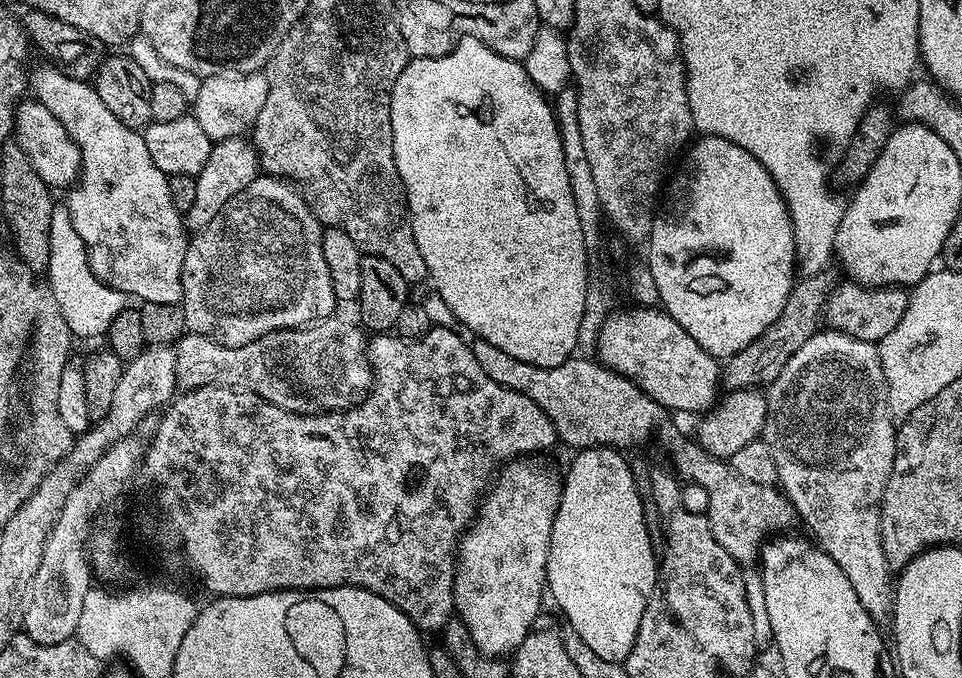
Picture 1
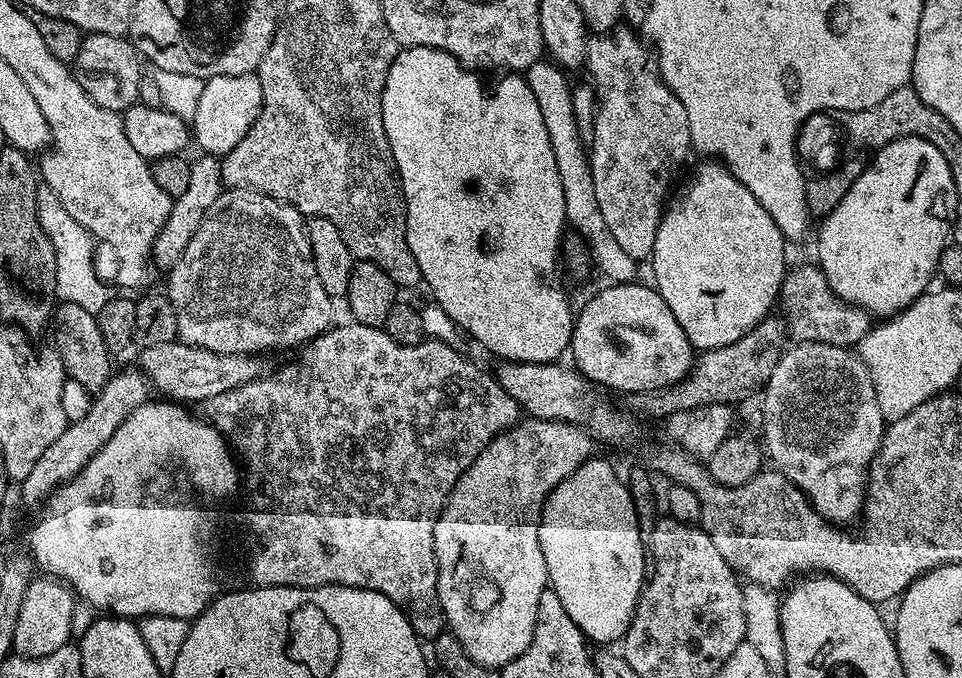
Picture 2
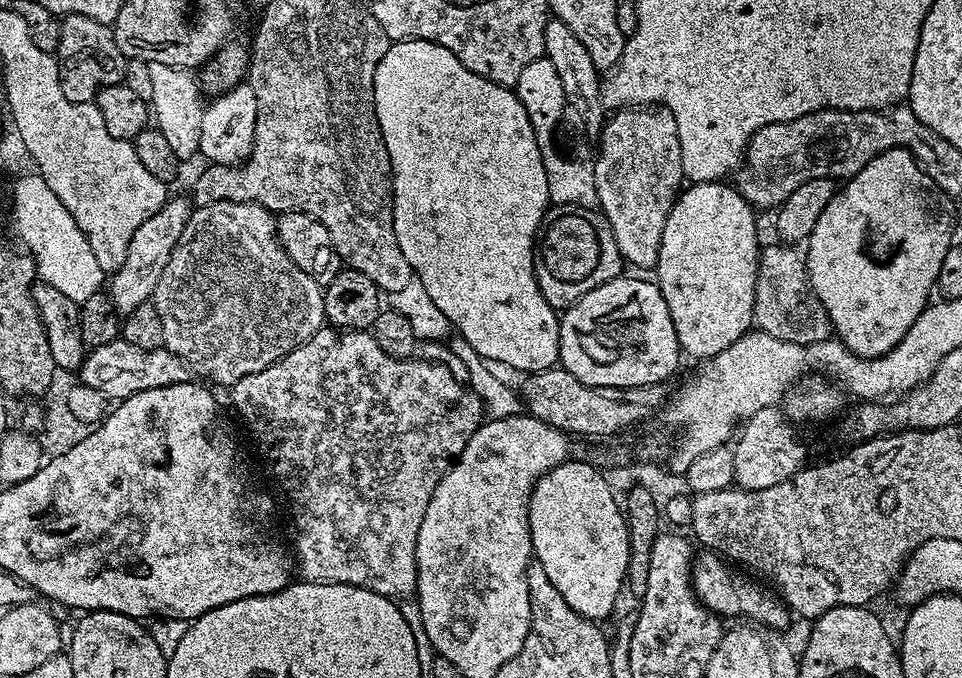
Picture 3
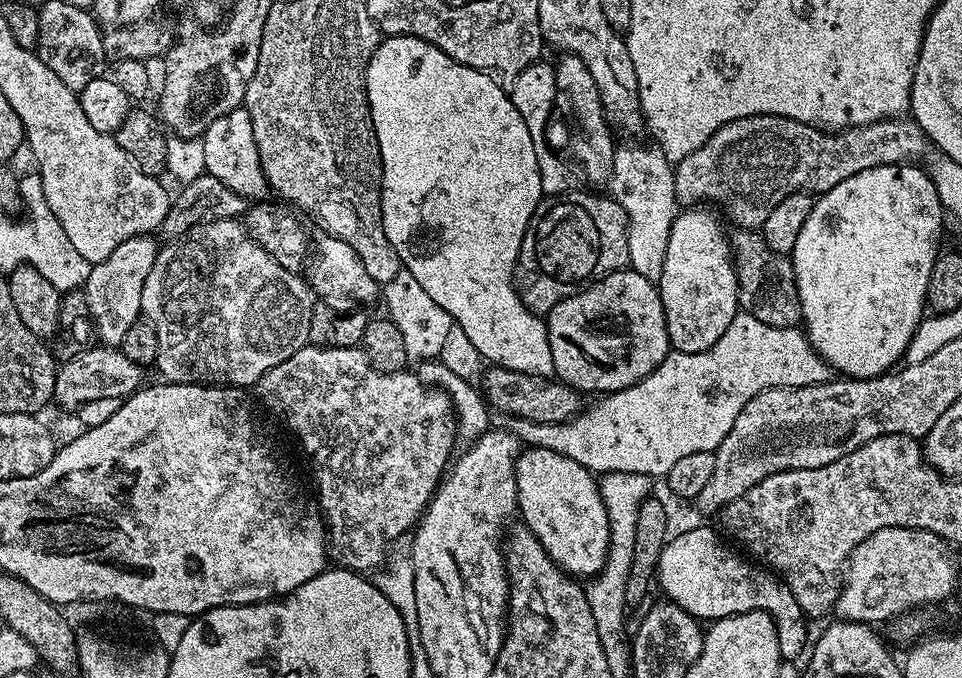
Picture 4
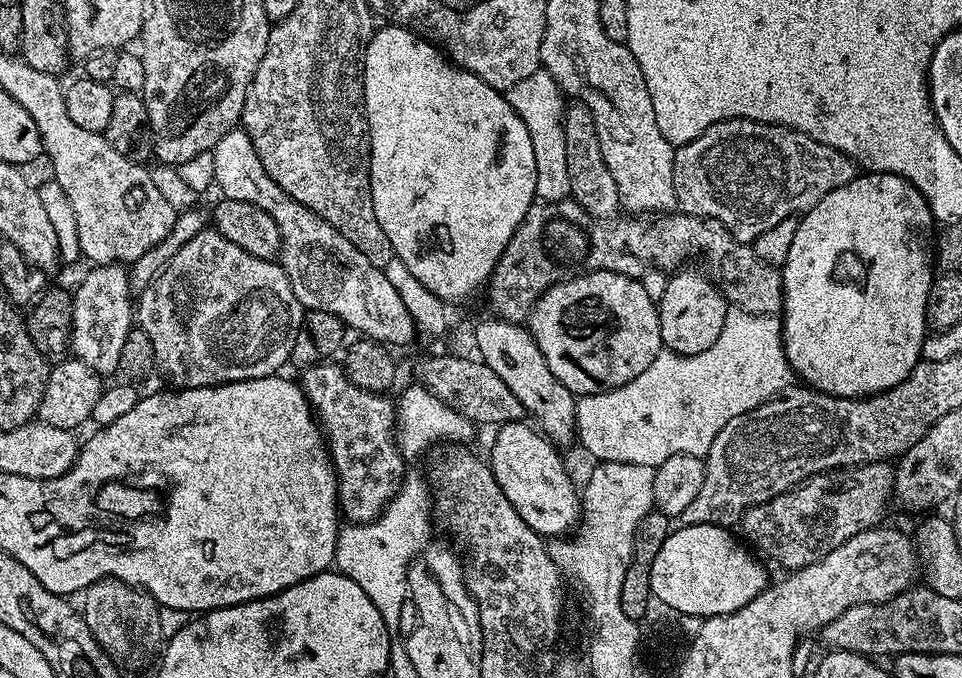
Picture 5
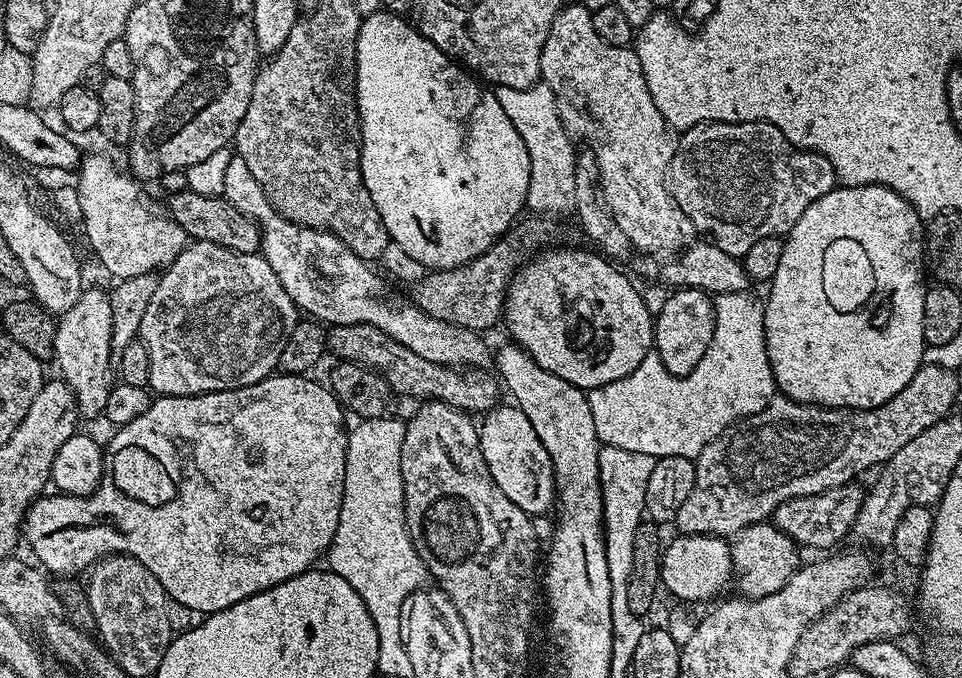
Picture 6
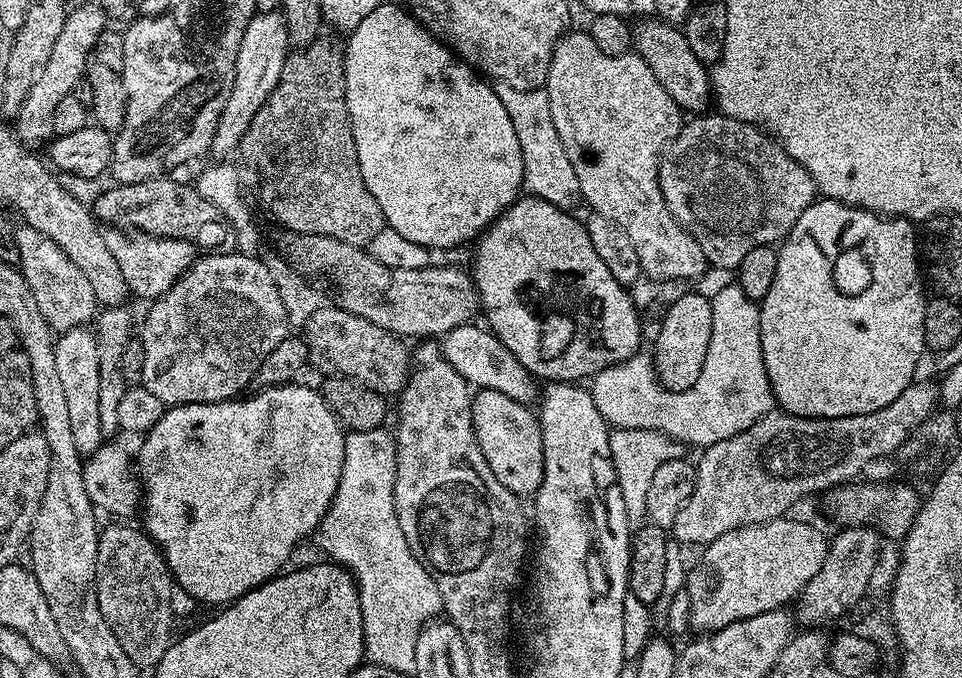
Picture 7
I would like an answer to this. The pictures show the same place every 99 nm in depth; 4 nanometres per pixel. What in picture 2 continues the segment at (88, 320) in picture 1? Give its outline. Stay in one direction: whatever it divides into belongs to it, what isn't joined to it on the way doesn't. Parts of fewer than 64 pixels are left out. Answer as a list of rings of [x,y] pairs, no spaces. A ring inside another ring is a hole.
[[[40,186],[37,190],[37,218],[41,222],[42,230],[52,239],[57,254],[63,303],[82,306],[82,310],[93,314],[100,312],[102,306],[112,300],[114,292],[110,284],[100,280],[95,272],[94,239],[91,233],[66,212],[66,206],[62,206],[62,202],[58,202],[56,195],[46,186]]]

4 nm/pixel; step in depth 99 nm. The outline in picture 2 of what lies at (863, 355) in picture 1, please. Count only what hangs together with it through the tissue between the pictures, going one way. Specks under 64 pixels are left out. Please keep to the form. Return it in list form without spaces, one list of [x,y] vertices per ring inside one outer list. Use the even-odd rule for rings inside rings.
[[[797,343],[792,350],[787,349],[777,362],[769,380],[765,384],[762,394],[762,439],[767,457],[774,462],[773,467],[783,473],[807,497],[809,504],[828,523],[837,526],[847,525],[846,522],[854,521],[861,515],[864,503],[864,494],[867,489],[868,467],[872,464],[877,450],[884,438],[886,422],[878,407],[877,395],[874,392],[873,380],[870,378],[867,366],[863,359],[856,356],[851,349],[834,346],[830,343]]]

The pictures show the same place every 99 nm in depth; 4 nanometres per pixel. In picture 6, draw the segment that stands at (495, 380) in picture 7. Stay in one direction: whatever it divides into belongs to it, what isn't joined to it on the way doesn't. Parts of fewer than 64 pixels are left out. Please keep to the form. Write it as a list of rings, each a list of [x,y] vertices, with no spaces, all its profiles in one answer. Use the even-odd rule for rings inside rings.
[[[233,155],[230,166],[226,166],[223,186],[222,196],[260,228],[259,251],[264,260],[270,262],[270,270],[274,270],[278,282],[282,282],[282,290],[290,294],[301,313],[325,326],[364,323],[377,327],[407,349],[414,350],[419,357],[442,366],[461,370],[489,367],[490,352],[488,356],[488,344],[481,333],[442,322],[426,314],[414,302],[399,304],[388,296],[380,296],[384,288],[372,269],[375,267],[350,250],[334,233],[295,224],[278,214],[270,198],[266,198],[266,190],[258,186],[240,156]]]

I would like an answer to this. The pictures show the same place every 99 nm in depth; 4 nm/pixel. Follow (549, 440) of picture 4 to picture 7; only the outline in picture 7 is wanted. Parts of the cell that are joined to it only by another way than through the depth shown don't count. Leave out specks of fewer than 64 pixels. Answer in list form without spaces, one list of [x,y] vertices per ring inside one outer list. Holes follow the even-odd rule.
[[[736,282],[722,285],[711,294],[710,301],[712,333],[709,349],[698,380],[688,390],[672,392],[664,388],[656,375],[653,353],[648,350],[637,350],[630,358],[614,366],[606,366],[591,377],[594,406],[598,406],[598,414],[602,414],[613,429],[660,432],[685,446],[693,444],[696,450],[703,450],[714,442],[742,434],[742,430],[752,423],[753,414],[765,407],[760,397],[767,381],[759,344],[760,304],[747,297]]]

